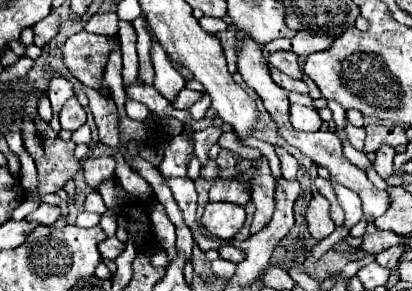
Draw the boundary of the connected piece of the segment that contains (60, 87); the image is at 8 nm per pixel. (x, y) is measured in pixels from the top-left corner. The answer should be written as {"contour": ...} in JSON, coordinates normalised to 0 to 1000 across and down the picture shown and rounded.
{"contour":[[[136,261],[126,268],[126,289],[121,289],[121,309],[117,309],[117,337],[126,351],[126,378],[131,392],[141,392],[155,364],[155,351],[175,330],[175,289],[165,275],[155,275],[150,261]]]}

